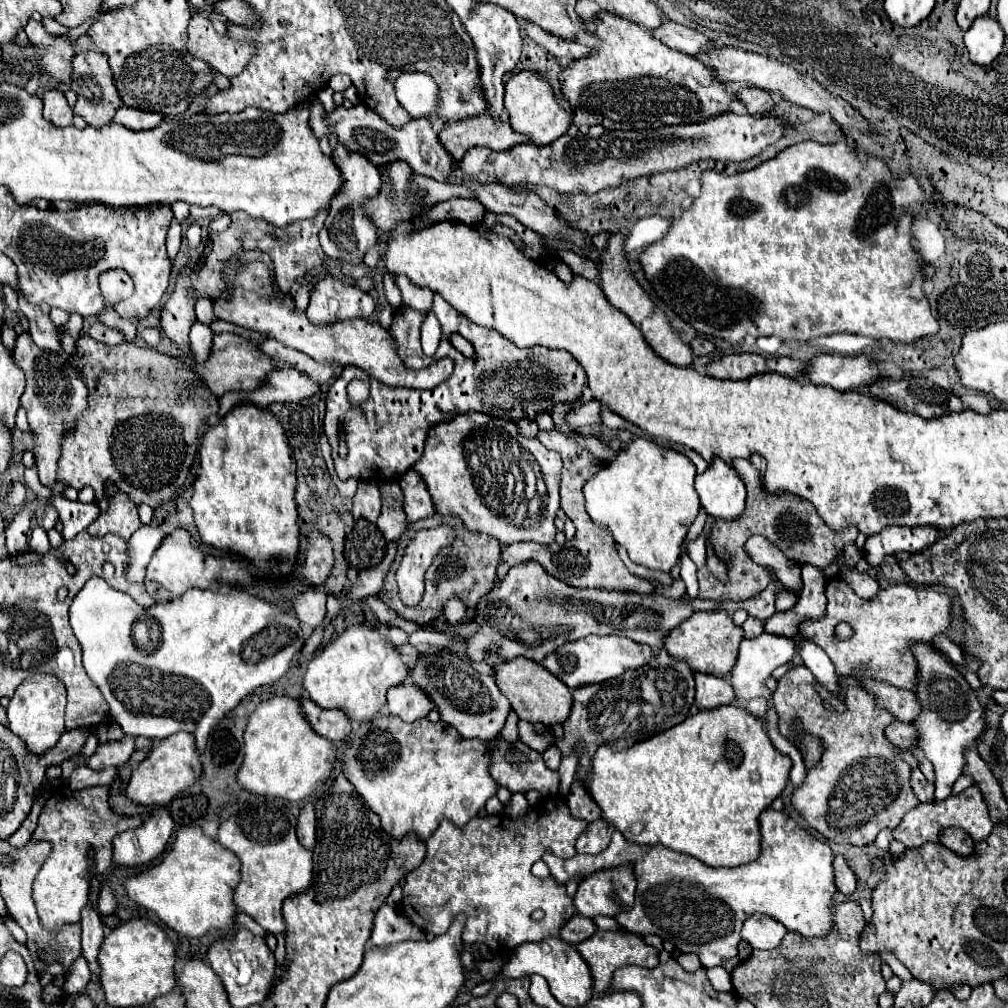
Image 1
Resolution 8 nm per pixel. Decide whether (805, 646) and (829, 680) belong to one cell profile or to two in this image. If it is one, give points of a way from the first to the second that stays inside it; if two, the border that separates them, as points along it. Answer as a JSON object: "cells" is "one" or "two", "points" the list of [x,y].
{"cells":"one","points":[[822,662]]}

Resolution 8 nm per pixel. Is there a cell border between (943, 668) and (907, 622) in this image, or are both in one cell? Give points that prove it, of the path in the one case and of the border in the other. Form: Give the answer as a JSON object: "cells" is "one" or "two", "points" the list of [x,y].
{"cells":"two","points":[[914,692],[916,691],[917,664],[909,649],[910,642],[923,642],[933,645]]}

